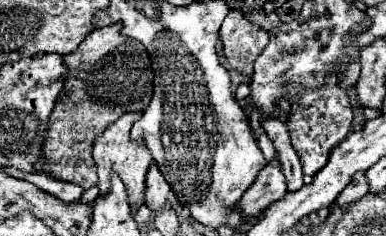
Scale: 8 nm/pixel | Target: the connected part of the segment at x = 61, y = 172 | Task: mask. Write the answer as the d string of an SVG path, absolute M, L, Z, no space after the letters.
M122 25L94 29L74 53L64 57L68 73L48 121L48 135L40 153L42 161L34 163L38 173L56 181L76 183L82 189L94 187L98 183L92 159L94 139L120 115L128 111L144 111L150 103L154 81L150 57L142 43L120 35L120 29Z

